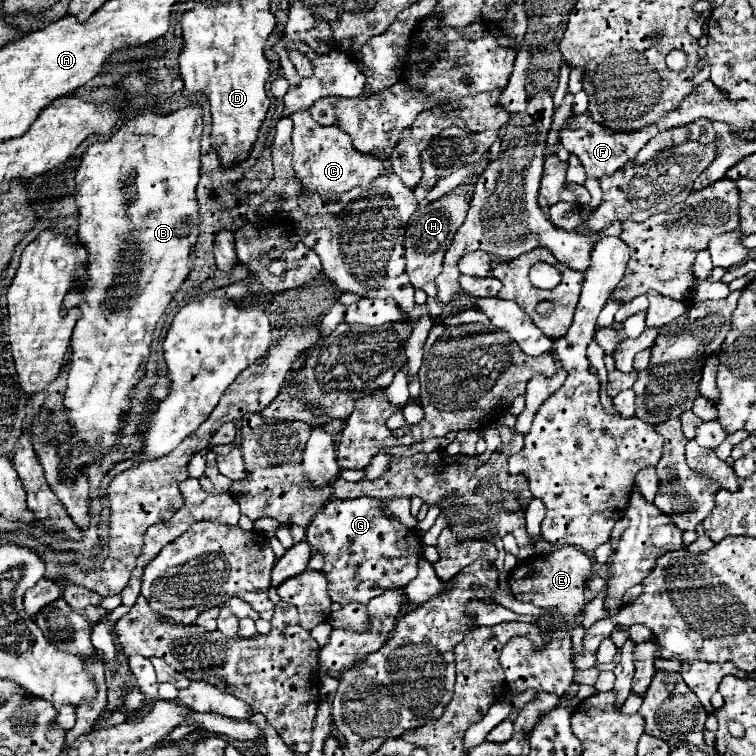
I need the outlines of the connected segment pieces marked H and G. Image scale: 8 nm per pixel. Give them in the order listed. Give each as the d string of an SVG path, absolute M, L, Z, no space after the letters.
M452 189L450 193L442 195L440 199L432 203L420 203L418 209L414 211L408 227L406 227L406 239L404 239L404 253L406 253L406 273L410 275L410 283L416 289L426 291L430 299L436 297L436 285L434 279L442 271L442 259L446 249L450 247L456 231L464 223L466 211L470 207L470 195L466 191Z
M332 499L326 503L314 521L306 529L306 541L312 549L324 555L324 573L328 577L328 595L332 601L340 605L348 605L352 601L368 603L374 595L392 589L404 589L418 573L418 557L422 557L422 537L416 529L408 529L398 519L384 513L386 507L380 499Z

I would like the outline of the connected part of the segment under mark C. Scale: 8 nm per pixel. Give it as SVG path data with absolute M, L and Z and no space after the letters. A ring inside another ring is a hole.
M316 121L294 123L294 127L298 127L298 131L292 131L292 161L296 179L302 183L302 191L296 195L298 201L306 201L312 195L320 195L324 201L336 201L342 193L354 187L370 187L386 169L390 169L390 161L384 157L360 153L350 143L338 145L336 127L318 127Z

